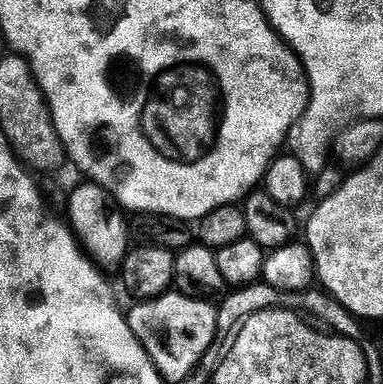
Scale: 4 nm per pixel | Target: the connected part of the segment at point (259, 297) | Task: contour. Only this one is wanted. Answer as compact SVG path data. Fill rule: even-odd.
M262 280L252 282L248 286L237 286L229 289L219 299L216 306L216 332L221 339L231 339L236 333L236 327L249 318L254 312L263 310L265 306L278 306L285 308L299 308L310 315L317 323L323 324L329 331L344 334L348 338L359 339L361 323L347 310L338 300L334 300L331 294L320 288L309 288L307 290L279 290ZM313 314L313 316L311 315ZM325 322L325 323L324 323Z

